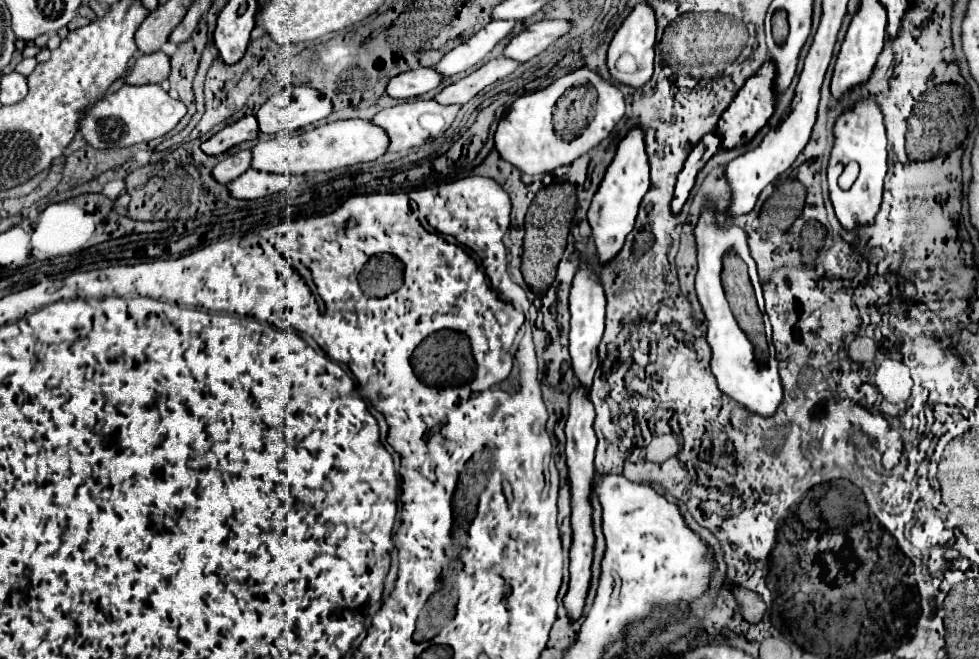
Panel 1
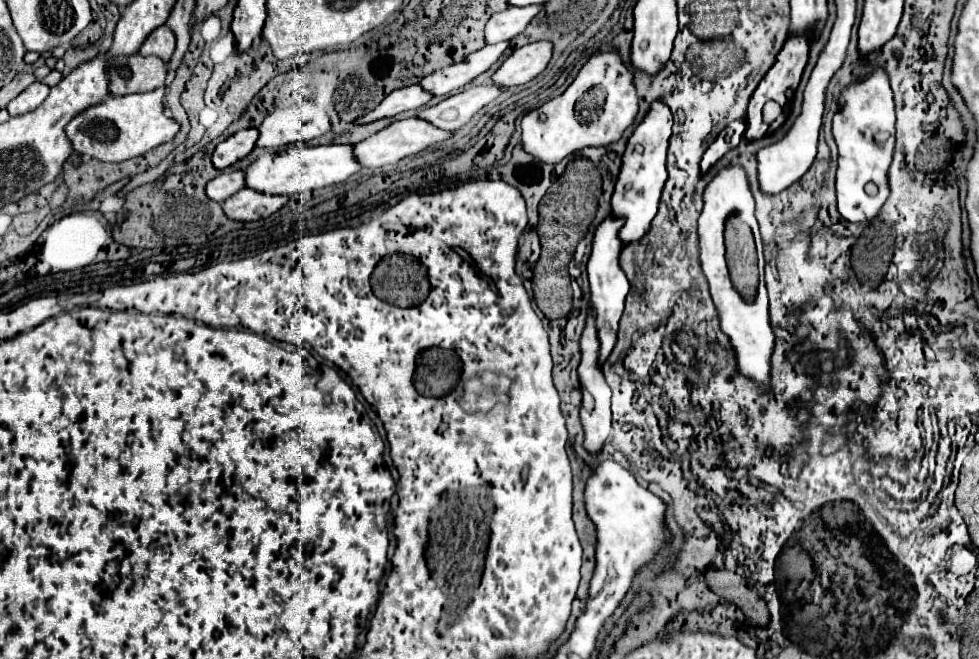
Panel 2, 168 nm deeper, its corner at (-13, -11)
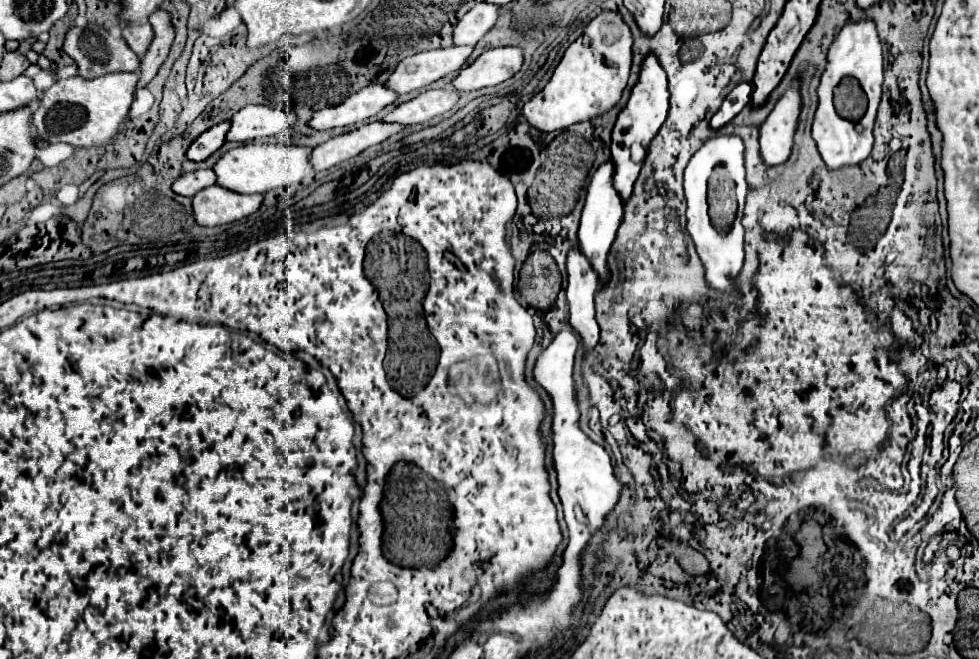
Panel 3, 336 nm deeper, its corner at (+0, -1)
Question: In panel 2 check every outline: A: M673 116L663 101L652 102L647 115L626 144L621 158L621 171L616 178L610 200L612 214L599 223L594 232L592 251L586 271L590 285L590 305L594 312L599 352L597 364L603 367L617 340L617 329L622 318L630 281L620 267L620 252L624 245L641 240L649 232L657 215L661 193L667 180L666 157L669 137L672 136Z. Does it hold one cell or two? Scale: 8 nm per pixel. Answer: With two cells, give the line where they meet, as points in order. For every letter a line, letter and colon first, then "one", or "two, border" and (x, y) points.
A: two, border (611, 215), (619, 216), (623, 219), (617, 232), (617, 237), (623, 245)

